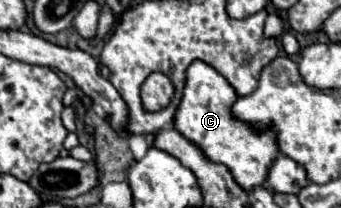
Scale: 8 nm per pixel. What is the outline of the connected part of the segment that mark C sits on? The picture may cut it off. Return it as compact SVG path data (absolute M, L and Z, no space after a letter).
M194 61L186 69L186 85L180 105L174 113L174 129L198 145L210 161L226 165L242 189L254 189L256 185L264 185L268 165L272 165L278 155L278 145L272 131L256 133L250 125L232 115L230 109L236 97L238 95L232 85L216 69L204 61Z

